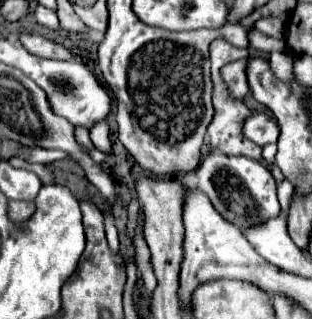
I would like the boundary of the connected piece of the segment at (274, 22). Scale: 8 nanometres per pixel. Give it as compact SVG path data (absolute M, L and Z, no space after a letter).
M275 16L261 18L261 20L255 22L255 28L265 36L273 36L273 38L279 38L279 40L285 38L285 28L283 28L283 20L281 18L275 18Z

